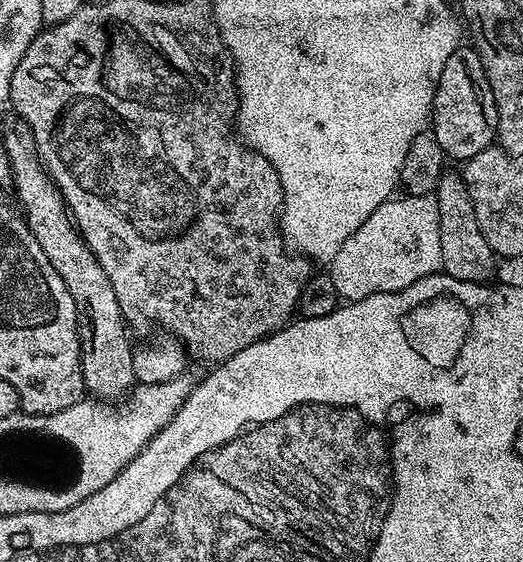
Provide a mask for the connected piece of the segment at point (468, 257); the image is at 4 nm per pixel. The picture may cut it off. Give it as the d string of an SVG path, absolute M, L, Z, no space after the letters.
M451 171L441 174L434 192L439 211L439 235L441 236L441 270L459 281L488 283L496 277L498 257L486 242L476 221L473 203L459 174Z

